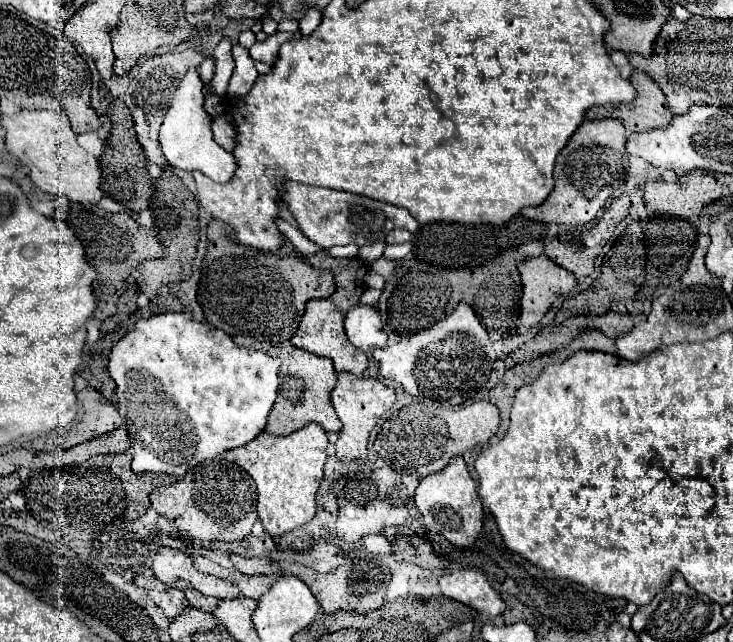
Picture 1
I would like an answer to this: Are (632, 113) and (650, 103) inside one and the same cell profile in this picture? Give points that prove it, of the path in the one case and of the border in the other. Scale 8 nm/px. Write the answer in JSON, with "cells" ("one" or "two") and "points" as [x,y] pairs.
{"cells":"one","points":[[642,111]]}

